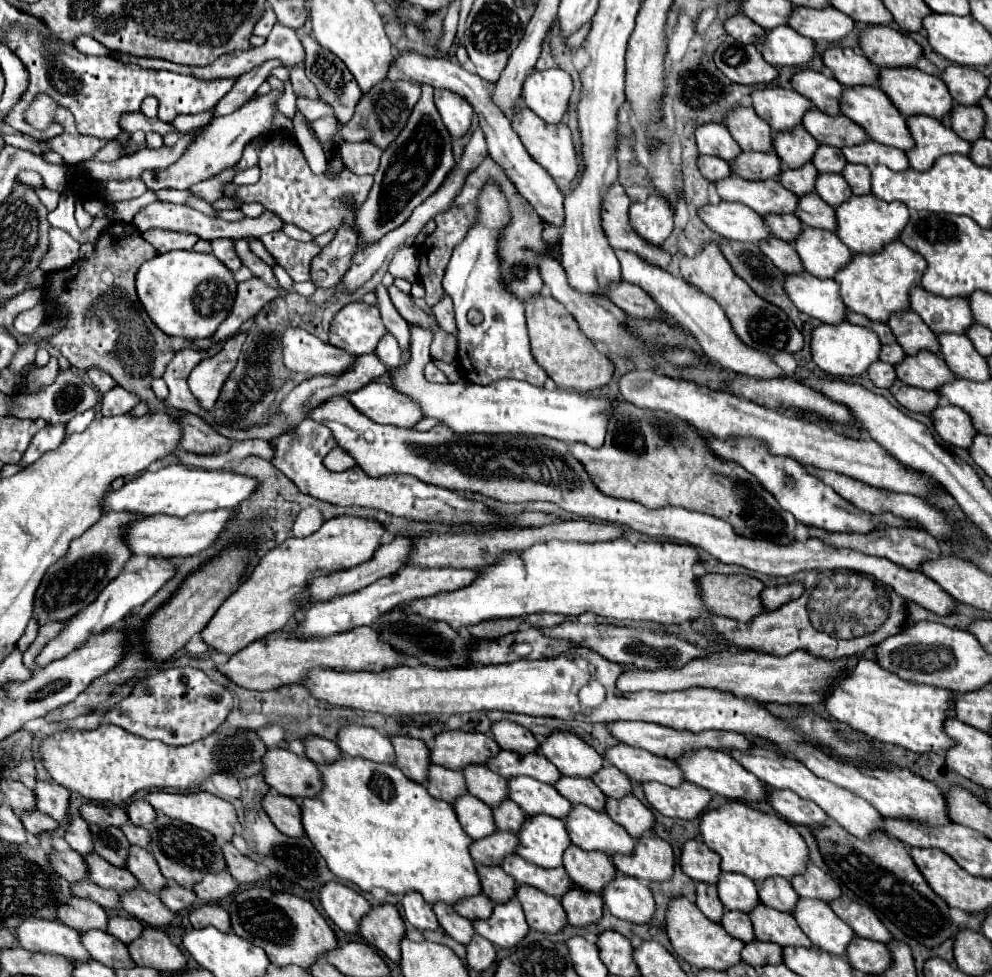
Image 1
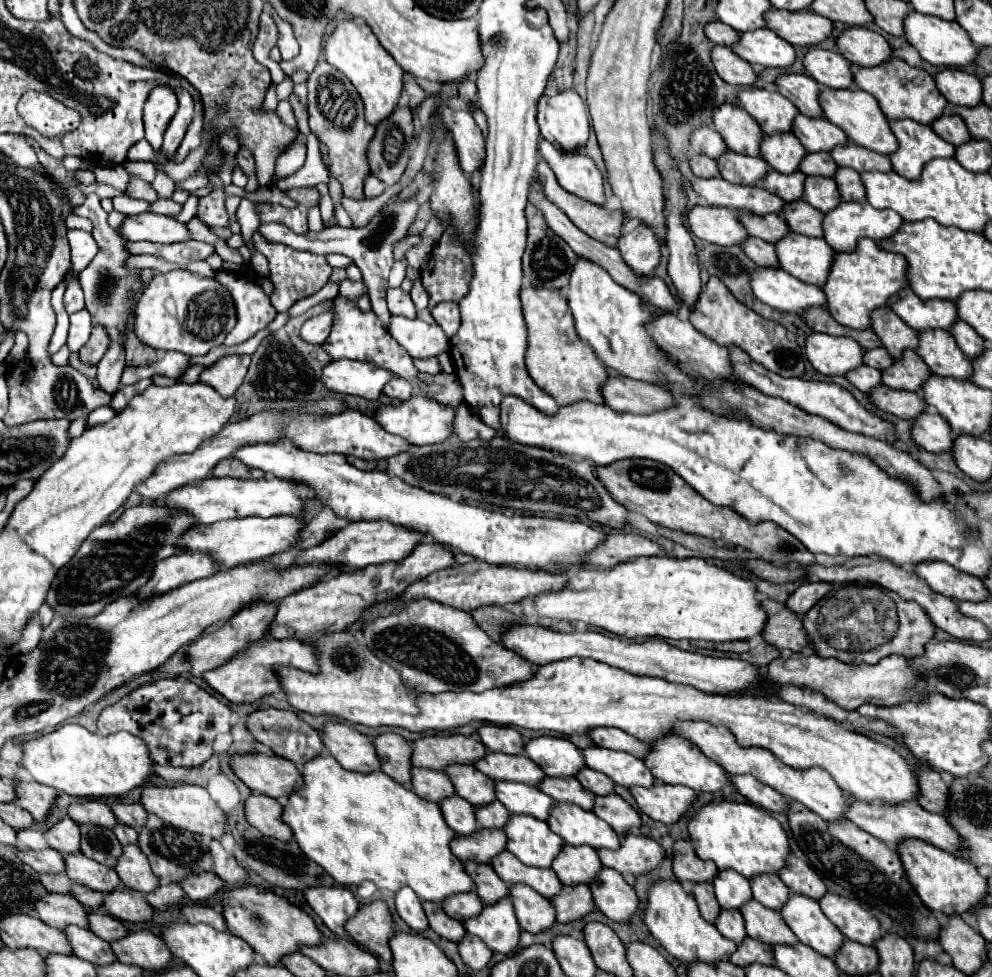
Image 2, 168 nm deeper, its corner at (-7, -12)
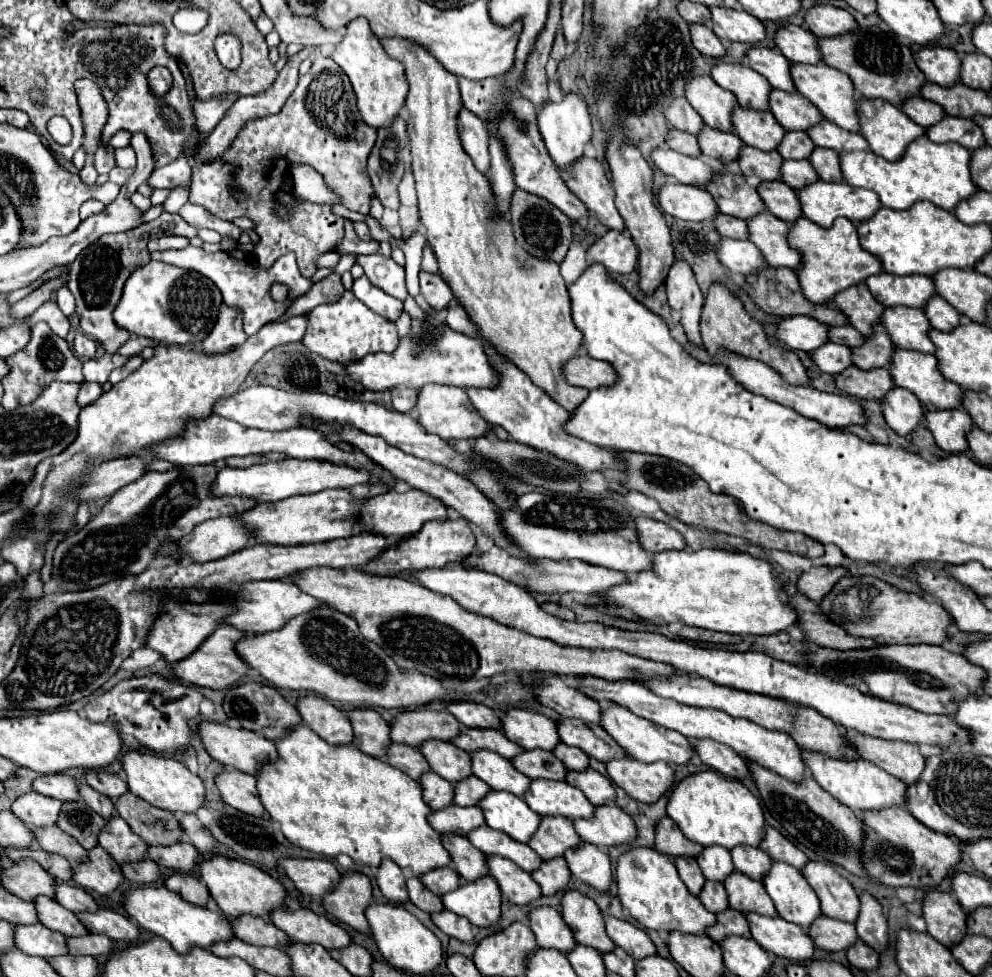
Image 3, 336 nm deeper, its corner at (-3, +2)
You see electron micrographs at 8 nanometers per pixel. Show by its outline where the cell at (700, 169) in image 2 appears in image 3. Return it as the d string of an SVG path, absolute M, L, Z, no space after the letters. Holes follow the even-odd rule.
M672 128L666 134L666 146L684 154L684 156L698 156L700 154L700 146L696 142L696 136L692 136L688 132L680 132L676 128Z

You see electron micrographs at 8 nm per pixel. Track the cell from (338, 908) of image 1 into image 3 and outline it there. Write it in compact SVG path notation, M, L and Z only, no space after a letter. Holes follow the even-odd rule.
M284 858L278 868L296 884L302 894L324 896L340 880L334 862L324 858Z

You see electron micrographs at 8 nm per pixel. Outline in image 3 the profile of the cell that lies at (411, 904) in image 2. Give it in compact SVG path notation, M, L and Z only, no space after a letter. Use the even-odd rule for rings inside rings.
M382 860L382 864L378 866L376 872L376 882L380 892L394 904L406 902L408 900L408 890L406 890L406 880L400 872L400 868L396 868L396 864L392 864L392 860Z

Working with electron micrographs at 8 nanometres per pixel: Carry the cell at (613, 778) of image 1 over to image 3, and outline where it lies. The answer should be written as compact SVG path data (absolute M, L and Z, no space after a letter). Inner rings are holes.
M560 742L552 750L552 754L558 756L568 770L578 770L580 772L580 770L588 768L588 756L580 748L572 748L572 746L566 746L564 742Z

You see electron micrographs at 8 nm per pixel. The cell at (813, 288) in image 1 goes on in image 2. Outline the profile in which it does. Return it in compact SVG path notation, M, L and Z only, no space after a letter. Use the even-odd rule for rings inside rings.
M758 268L752 274L752 290L760 302L798 316L808 308L826 306L826 294L820 286L804 284L780 268Z

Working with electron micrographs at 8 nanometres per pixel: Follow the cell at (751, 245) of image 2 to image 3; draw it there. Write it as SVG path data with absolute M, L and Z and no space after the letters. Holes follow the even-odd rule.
M716 214L714 216L714 228L724 238L748 240L748 228L744 228L744 220L740 220L740 218L732 218L732 216L726 216L726 214Z

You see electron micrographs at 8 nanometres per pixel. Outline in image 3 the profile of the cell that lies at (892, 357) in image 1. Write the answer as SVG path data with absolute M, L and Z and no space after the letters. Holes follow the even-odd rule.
M830 326L828 328L828 340L840 342L840 344L852 348L856 344L862 344L864 336L860 336L860 332L856 332L856 328L852 328L852 326Z

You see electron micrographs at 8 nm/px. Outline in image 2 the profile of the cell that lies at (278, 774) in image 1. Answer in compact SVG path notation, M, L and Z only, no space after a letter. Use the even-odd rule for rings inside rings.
M244 754L234 756L230 766L250 790L276 800L286 800L290 794L304 786L300 770L282 756Z

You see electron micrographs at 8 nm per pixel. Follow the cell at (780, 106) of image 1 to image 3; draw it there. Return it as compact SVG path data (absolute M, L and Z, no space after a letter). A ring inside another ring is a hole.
M720 62L712 66L710 78L724 90L730 90L736 96L738 106L752 110L768 108L768 92L772 88L762 80L758 72L752 72L752 68L732 62Z

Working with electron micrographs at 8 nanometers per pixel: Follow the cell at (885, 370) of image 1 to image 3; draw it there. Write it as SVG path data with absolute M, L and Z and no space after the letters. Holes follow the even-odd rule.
M826 342L820 348L816 348L810 354L812 362L826 374L840 374L844 368L848 368L852 364L850 358L850 348L842 346L842 344L834 344L834 342Z

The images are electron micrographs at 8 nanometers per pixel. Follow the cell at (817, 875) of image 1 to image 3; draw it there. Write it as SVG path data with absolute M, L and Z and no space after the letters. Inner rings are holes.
M764 826L764 838L760 842L760 848L766 850L766 854L772 858L772 860L778 860L778 862L786 862L794 868L802 868L808 858L802 850L798 850L790 840L786 840L776 828L772 826Z

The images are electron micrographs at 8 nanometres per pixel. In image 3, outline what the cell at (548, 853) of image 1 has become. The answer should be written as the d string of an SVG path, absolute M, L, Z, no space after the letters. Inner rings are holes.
M490 790L478 806L484 812L484 820L490 828L502 830L510 838L524 844L540 824L540 816L536 816L536 812L532 812L524 800L512 796L512 792Z

